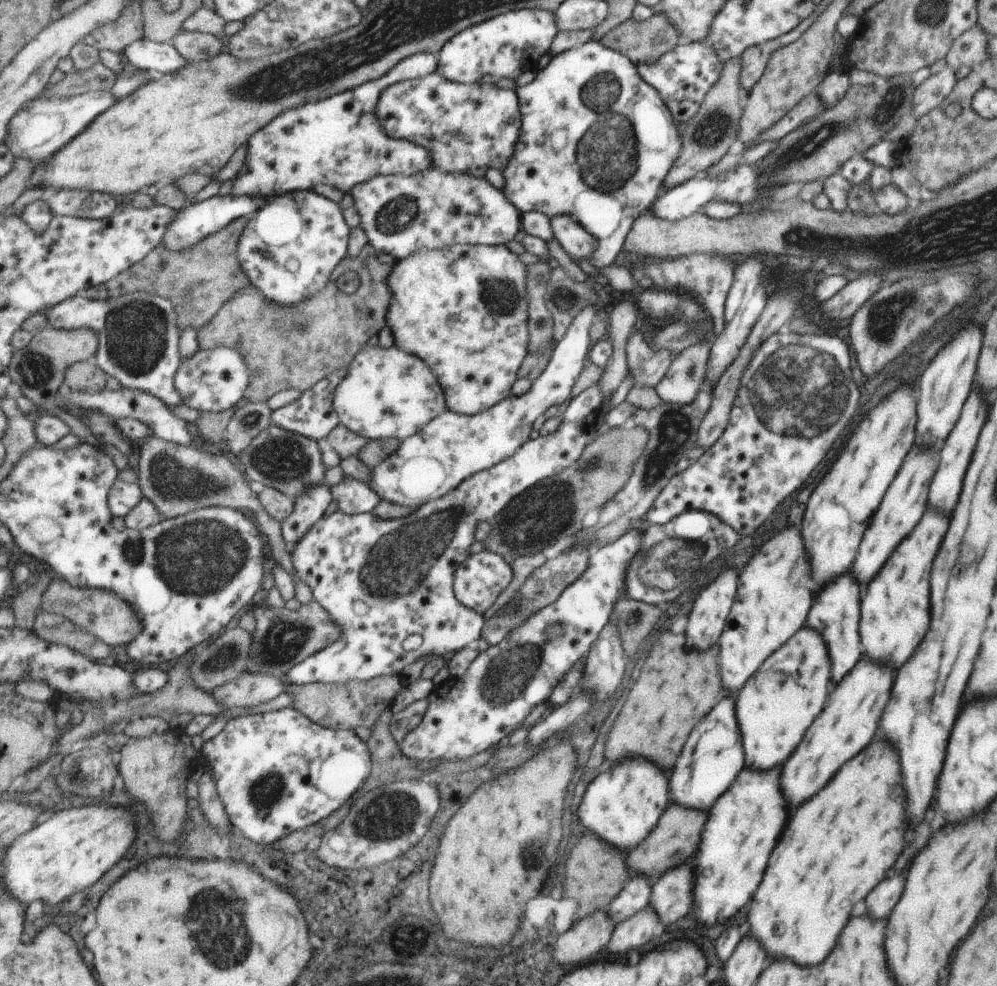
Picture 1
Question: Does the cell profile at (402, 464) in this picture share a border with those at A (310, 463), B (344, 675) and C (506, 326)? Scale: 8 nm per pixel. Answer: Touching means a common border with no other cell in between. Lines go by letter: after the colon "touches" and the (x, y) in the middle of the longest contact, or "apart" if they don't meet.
A: apart
B: touches (475, 474)
C: touches (480, 411)

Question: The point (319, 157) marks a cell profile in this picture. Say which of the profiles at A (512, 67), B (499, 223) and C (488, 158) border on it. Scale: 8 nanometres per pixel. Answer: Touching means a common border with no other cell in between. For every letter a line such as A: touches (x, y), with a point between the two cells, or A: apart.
A: touches (439, 61)
B: touches (390, 174)
C: touches (403, 138)

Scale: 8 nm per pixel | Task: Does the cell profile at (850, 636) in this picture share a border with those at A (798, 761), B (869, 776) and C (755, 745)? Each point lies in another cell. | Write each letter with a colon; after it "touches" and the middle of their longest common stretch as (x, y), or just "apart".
A: touches (848, 670)
B: apart
C: touches (822, 638)

